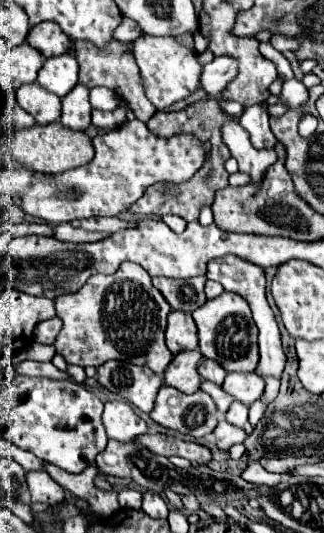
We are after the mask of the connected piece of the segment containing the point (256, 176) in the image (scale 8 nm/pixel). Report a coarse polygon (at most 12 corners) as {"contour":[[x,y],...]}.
{"contour":[[236,121],[222,127],[222,139],[238,171],[260,185],[276,163],[272,149],[254,149]]}

